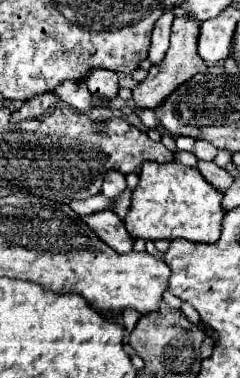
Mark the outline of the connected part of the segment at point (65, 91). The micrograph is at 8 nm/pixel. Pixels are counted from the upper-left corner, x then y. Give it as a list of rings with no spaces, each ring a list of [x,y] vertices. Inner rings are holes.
[[[64,81],[54,89],[54,95],[64,101],[66,105],[78,109],[78,111],[86,111],[90,109],[90,101],[92,101],[92,93],[88,91],[88,87],[84,85],[84,81]]]

